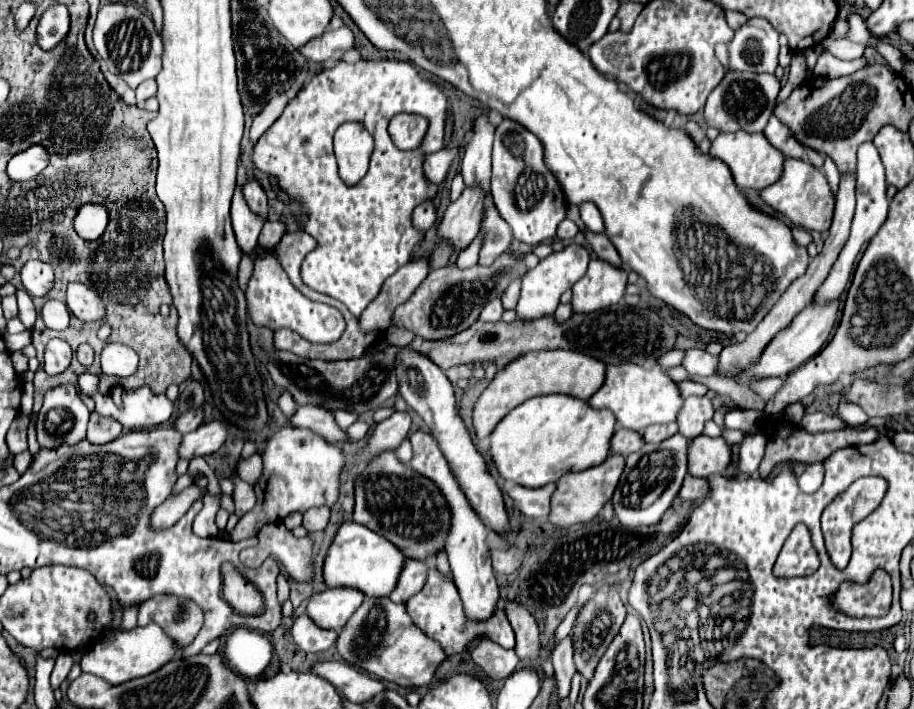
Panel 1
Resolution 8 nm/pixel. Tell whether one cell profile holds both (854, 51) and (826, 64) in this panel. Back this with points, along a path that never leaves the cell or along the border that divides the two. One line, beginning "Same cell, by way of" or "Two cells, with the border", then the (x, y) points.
Two cells, with the border (824, 52), (831, 52), (835, 57), (838, 57), (838, 59), (844, 59), (844, 61), (852, 61), (853, 59), (863, 58)

